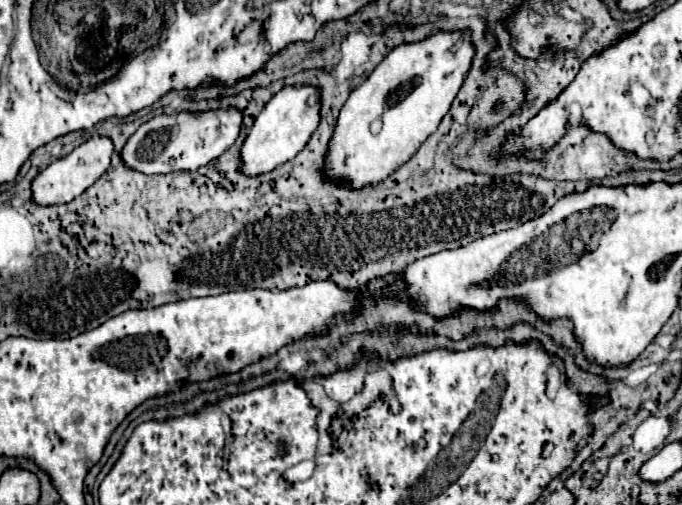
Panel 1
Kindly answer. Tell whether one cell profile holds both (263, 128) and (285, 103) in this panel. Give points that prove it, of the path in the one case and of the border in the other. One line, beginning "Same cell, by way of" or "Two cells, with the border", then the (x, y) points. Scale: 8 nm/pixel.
Same cell, by way of (277, 118)

